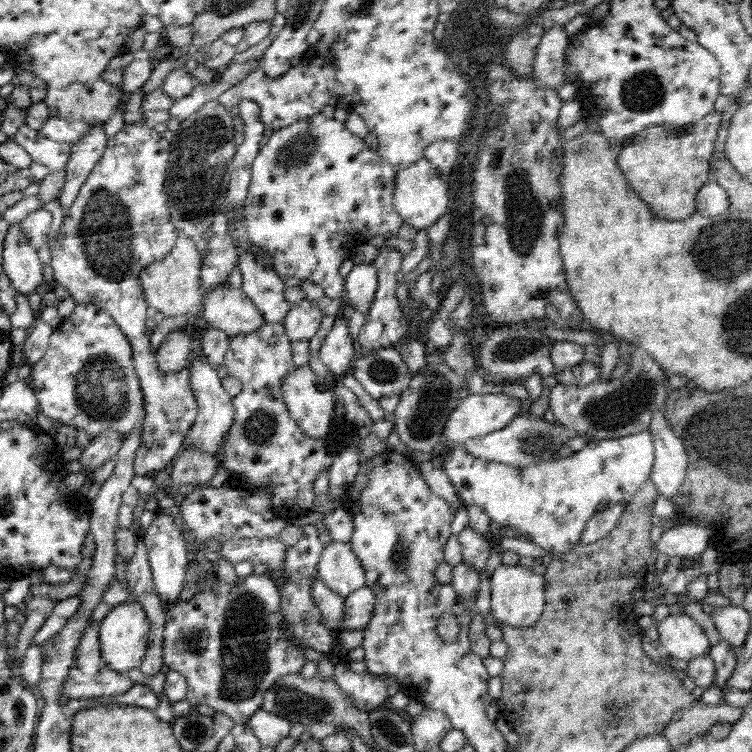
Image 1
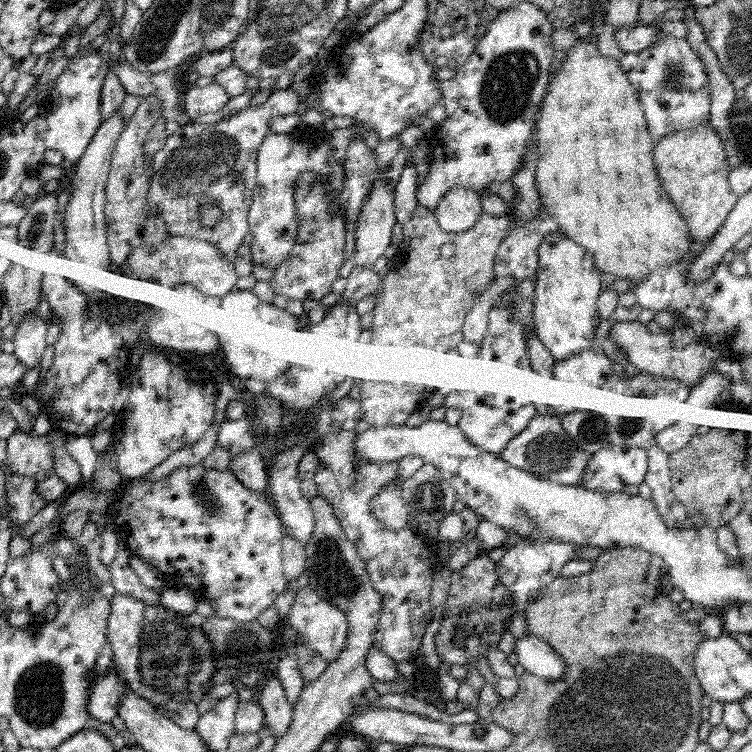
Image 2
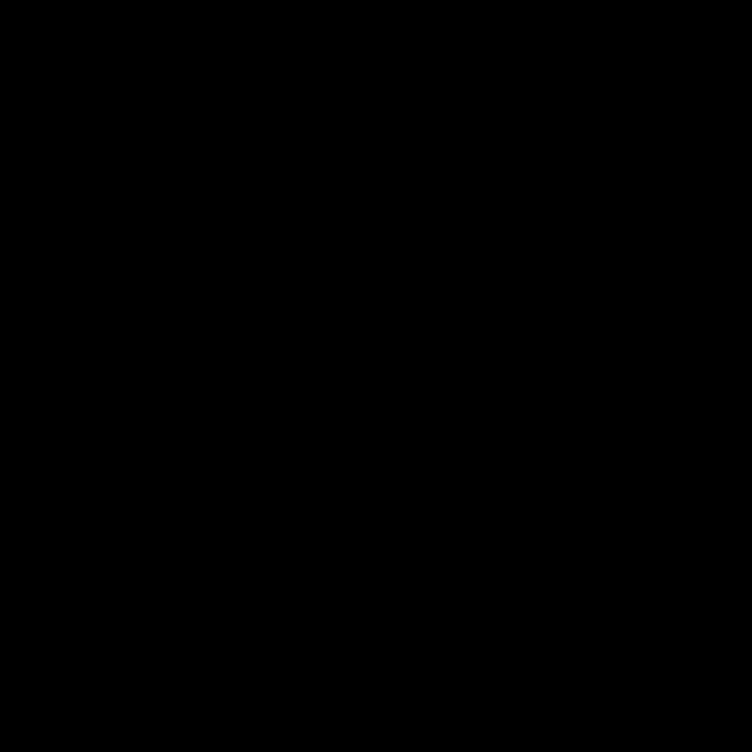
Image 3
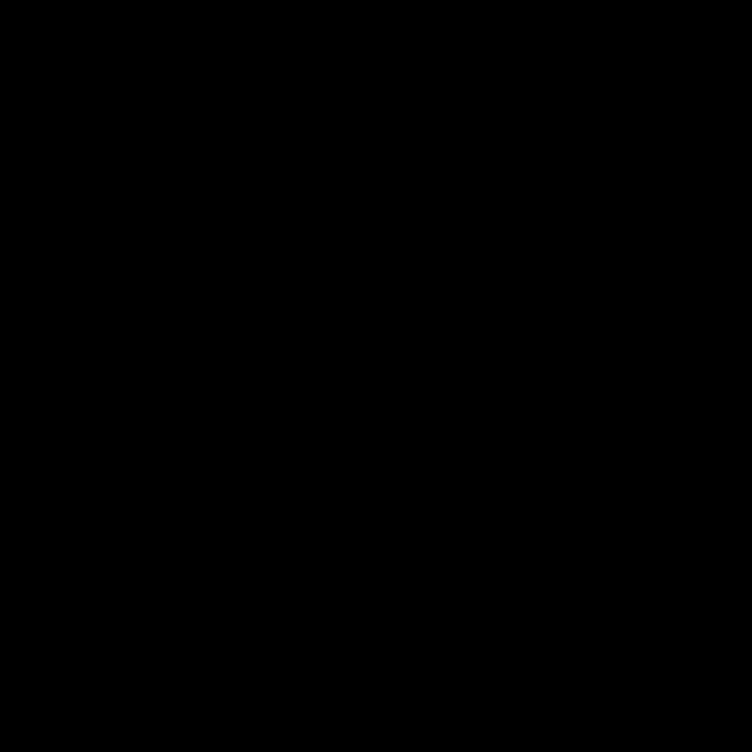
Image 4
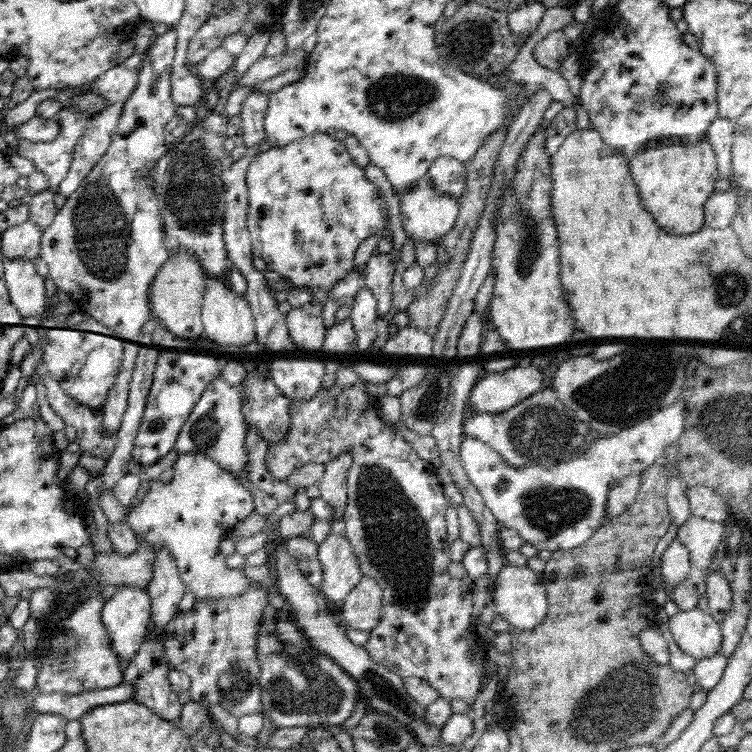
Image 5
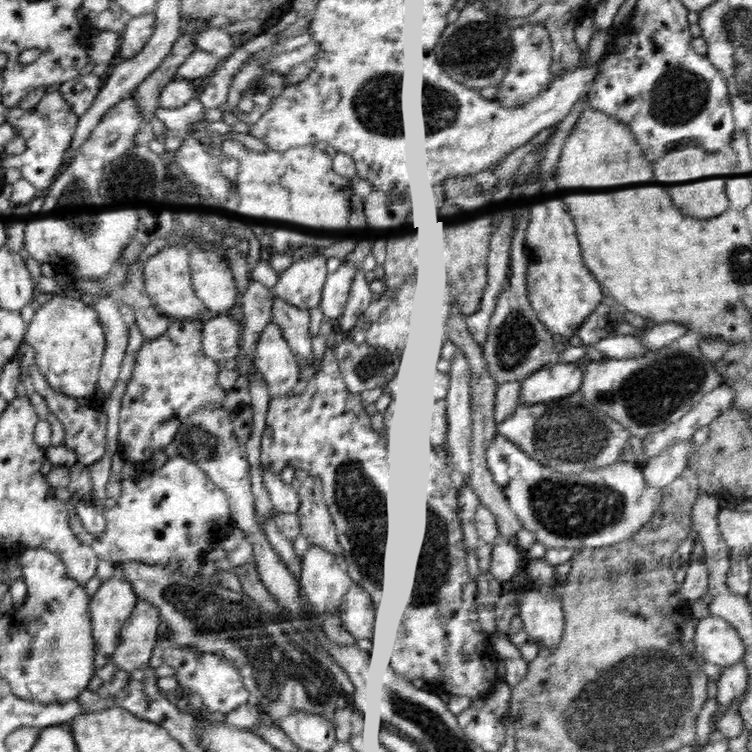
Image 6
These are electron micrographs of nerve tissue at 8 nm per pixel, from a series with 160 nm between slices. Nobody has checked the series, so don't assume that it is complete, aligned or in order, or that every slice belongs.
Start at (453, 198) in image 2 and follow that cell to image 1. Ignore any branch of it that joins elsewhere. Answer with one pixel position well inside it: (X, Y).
(421, 194)

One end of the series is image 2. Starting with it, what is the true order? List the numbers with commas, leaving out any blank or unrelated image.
2, 6, 5, 1

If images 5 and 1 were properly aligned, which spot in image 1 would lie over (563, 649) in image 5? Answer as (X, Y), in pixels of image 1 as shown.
(563, 655)

